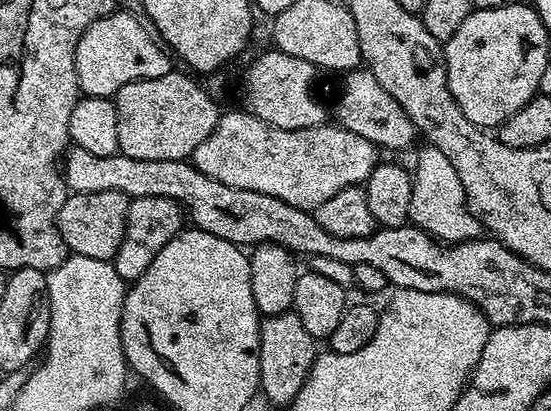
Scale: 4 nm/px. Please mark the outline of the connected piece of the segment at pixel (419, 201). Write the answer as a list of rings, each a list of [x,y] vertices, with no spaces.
[[[424,144],[416,154],[416,170],[412,174],[412,199],[408,213],[411,225],[420,230],[427,230],[433,238],[445,244],[467,242],[470,238],[481,237],[480,221],[472,215],[468,206],[466,192],[462,188],[462,180],[458,180],[458,172],[454,172],[454,164],[438,148]]]

